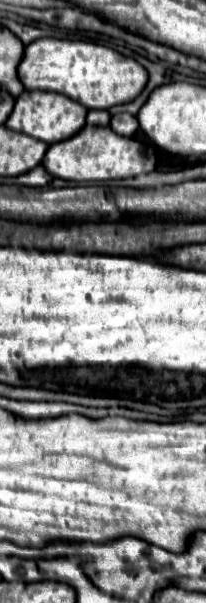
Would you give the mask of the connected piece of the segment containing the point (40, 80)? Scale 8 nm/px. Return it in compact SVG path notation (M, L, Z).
M41 38L25 48L25 56L19 64L19 80L27 90L59 92L87 106L89 110L107 110L111 106L135 100L145 88L149 74L139 62L125 58L107 46L83 40Z

